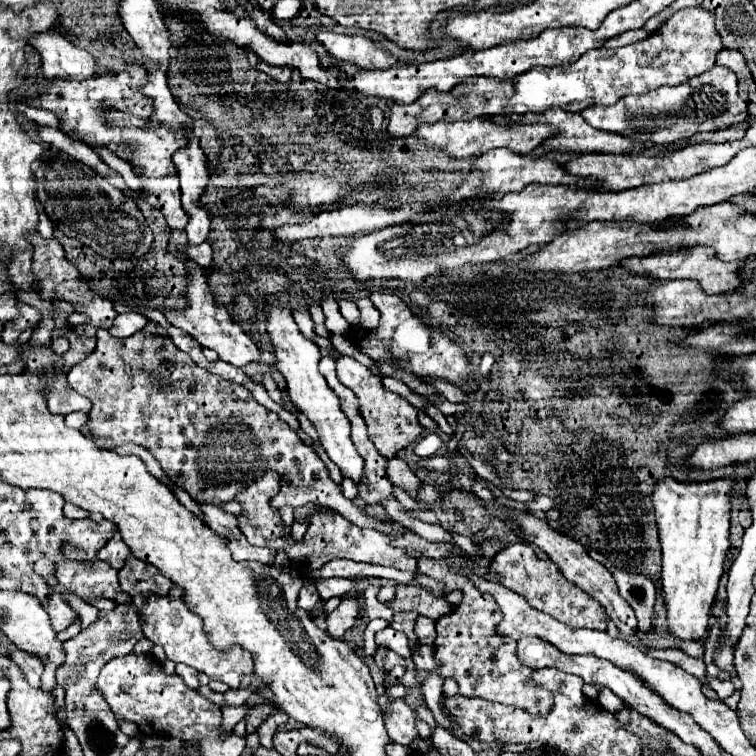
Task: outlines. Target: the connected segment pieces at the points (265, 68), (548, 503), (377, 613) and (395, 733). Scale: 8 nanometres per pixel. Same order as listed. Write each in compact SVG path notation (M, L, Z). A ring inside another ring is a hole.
M258 60L256 70L262 70L262 72L266 72L266 74L270 74L270 76L272 76L274 80L278 80L278 82L284 82L284 84L290 82L290 68L288 68L288 66L270 66L270 64L266 64L264 60Z
M537 496L535 499L525 503L530 513L542 516L548 510L552 509L554 503L552 499L547 496Z
M370 584L368 588L364 588L362 596L364 596L364 612L362 619L368 623L374 618L382 618L382 620L388 620L392 622L392 616L394 616L394 610L388 608L386 604L382 604L378 600L378 592L380 592L380 586L376 584Z
M388 696L380 698L380 710L384 716L386 730L394 742L408 740L404 744L412 744L418 740L418 730L416 730L416 714L414 710L400 698L400 700L390 700Z

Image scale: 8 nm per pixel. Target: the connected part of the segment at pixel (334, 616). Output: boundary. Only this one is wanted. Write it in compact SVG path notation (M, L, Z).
M344 598L340 606L326 616L326 632L332 638L342 638L348 628L352 628L354 620L360 616L360 604L352 598Z

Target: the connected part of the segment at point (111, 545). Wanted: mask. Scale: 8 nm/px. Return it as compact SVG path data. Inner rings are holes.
M116 532L110 540L108 540L108 544L96 554L100 560L104 560L104 562L108 562L112 568L116 568L116 570L120 570L122 566L124 566L124 562L126 562L126 558L130 556L132 552L130 552L130 548L122 542L122 536Z

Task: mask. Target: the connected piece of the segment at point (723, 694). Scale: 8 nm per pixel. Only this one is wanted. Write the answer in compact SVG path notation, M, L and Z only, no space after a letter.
M715 678L709 682L709 686L717 693L718 697L721 700L724 700L724 699L730 697L733 694L733 692L735 691L735 687L730 680L721 681L721 680Z

